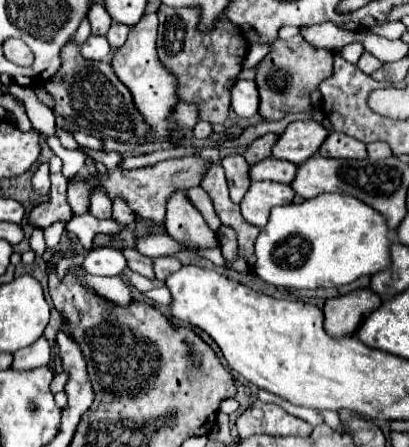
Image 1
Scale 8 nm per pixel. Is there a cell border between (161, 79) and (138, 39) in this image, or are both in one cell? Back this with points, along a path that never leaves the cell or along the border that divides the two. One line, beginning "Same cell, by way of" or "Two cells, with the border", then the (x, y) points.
Same cell, by way of (153, 62)

